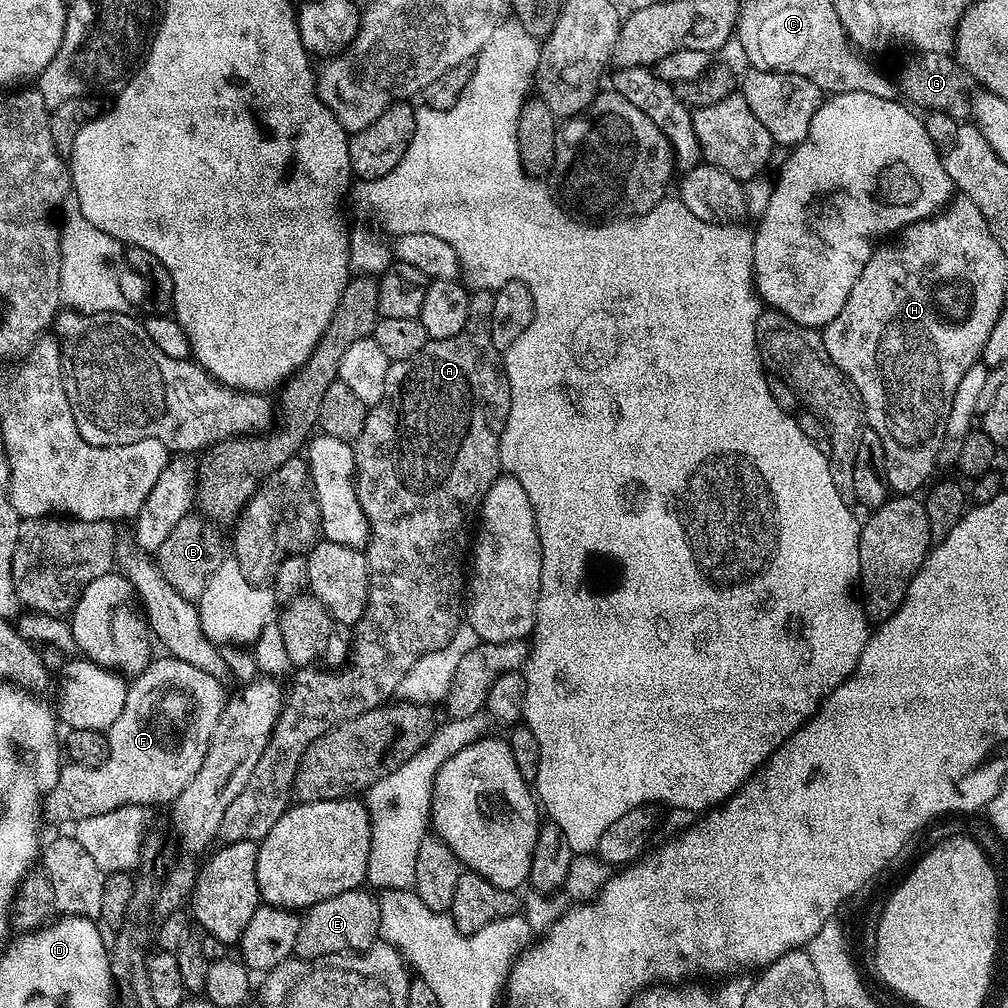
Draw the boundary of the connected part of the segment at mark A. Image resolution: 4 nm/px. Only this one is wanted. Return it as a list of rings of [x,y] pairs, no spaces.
[[[492,290],[473,291],[471,293],[470,318],[466,322],[466,326],[462,326],[462,334],[458,334],[454,338],[429,340],[426,346],[422,346],[422,350],[418,350],[418,354],[414,354],[414,358],[394,360],[388,365],[384,397],[377,404],[371,405],[366,418],[366,426],[362,426],[362,434],[357,436],[354,441],[356,453],[354,483],[358,494],[358,502],[368,519],[369,542],[366,549],[368,557],[368,610],[363,618],[354,625],[354,635],[350,640],[350,655],[339,671],[325,670],[320,666],[300,666],[295,669],[296,677],[292,680],[292,689],[287,689],[280,709],[280,716],[272,727],[272,737],[266,746],[266,750],[262,750],[262,758],[258,758],[258,766],[254,766],[246,786],[242,786],[242,794],[238,794],[238,798],[234,798],[234,802],[230,802],[230,806],[226,806],[226,814],[222,814],[222,826],[218,836],[223,843],[264,840],[266,834],[270,834],[270,830],[274,830],[274,822],[278,822],[278,818],[282,818],[284,811],[290,807],[290,801],[294,796],[292,790],[294,778],[298,774],[302,754],[306,754],[310,742],[322,738],[322,734],[334,730],[334,726],[346,722],[350,718],[358,718],[358,714],[366,714],[367,711],[389,703],[396,696],[402,678],[406,678],[406,670],[410,670],[410,666],[414,666],[414,662],[418,662],[418,658],[422,658],[422,654],[446,646],[446,642],[450,642],[450,638],[455,634],[456,627],[462,623],[462,605],[466,600],[466,557],[470,552],[468,519],[471,516],[473,519],[479,513],[480,502],[483,500],[486,490],[490,490],[493,482],[502,475],[500,439],[504,433],[504,427],[508,421],[510,406],[512,405],[512,391],[510,390],[508,376],[504,372],[502,354],[494,346],[494,338],[492,337],[495,297],[495,291]]]

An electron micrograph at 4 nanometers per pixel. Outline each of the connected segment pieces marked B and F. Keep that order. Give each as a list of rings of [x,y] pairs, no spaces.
[[[189,514],[170,530],[166,542],[154,553],[154,559],[162,575],[170,585],[181,592],[188,600],[196,602],[206,588],[210,576],[218,570],[219,564],[226,557],[226,540],[220,537],[220,532],[213,521],[200,514]]]
[[[167,654],[161,657],[161,660],[153,659],[145,671],[128,684],[122,714],[118,714],[118,719],[108,727],[106,733],[106,762],[93,768],[71,762],[61,767],[58,782],[42,801],[42,812],[47,819],[49,816],[60,824],[71,825],[82,818],[94,818],[94,814],[106,814],[106,810],[127,804],[168,806],[178,798],[178,794],[182,794],[182,790],[186,790],[190,778],[198,774],[198,766],[202,766],[206,758],[214,726],[218,726],[218,718],[226,703],[224,688],[217,677],[198,666],[190,666],[190,662],[182,662]]]

